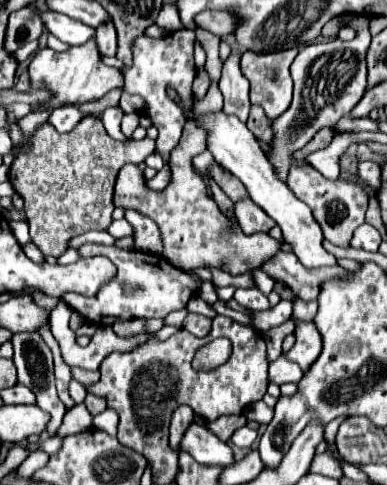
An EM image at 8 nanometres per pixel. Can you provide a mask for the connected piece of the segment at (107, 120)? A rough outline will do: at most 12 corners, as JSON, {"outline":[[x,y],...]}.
{"outline":[[108,107],[102,113],[106,131],[118,141],[128,141],[120,131],[124,111]]}

